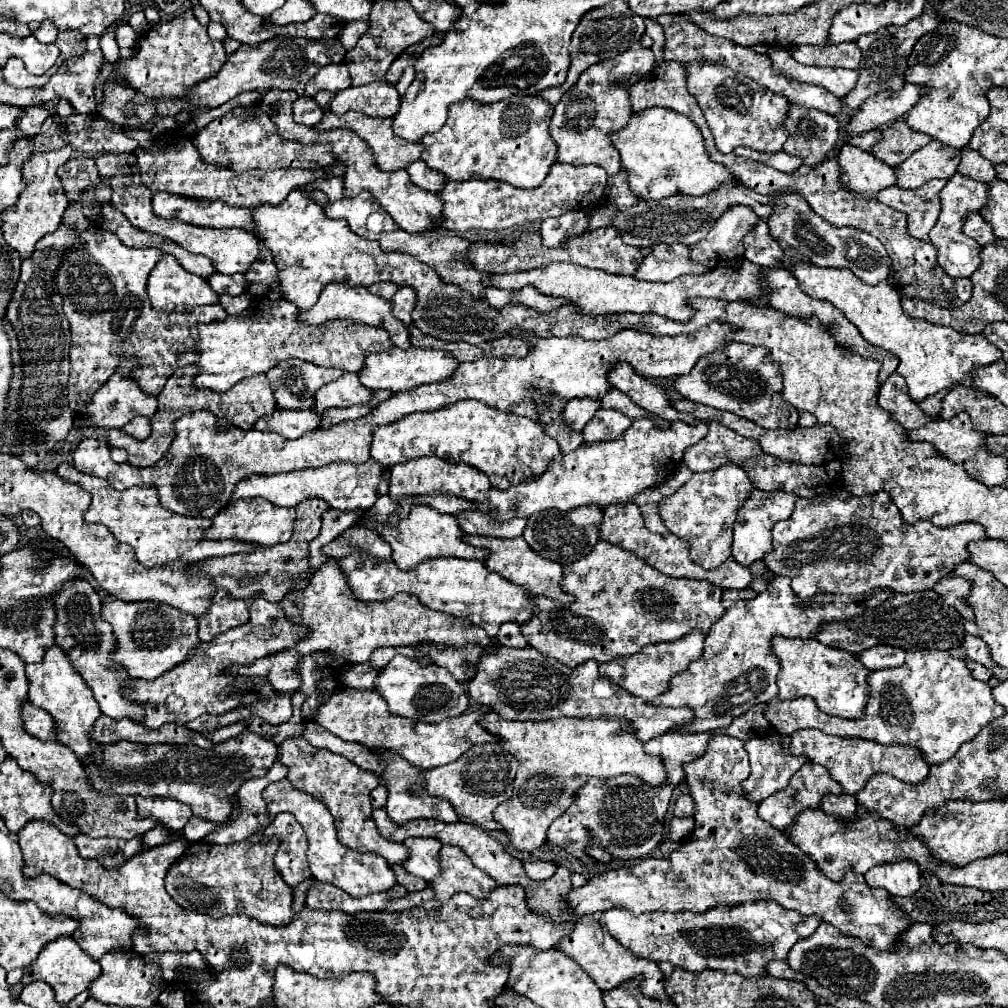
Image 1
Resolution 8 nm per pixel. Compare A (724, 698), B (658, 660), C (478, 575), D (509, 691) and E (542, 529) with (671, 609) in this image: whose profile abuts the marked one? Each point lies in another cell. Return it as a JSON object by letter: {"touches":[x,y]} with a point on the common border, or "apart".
{"A":{"touches":[715,622]},"B":{"touches":[654,644]},"C":{"touches":[532,614]},"D":{"touches":[559,661]},"E":{"touches":[583,557]}}

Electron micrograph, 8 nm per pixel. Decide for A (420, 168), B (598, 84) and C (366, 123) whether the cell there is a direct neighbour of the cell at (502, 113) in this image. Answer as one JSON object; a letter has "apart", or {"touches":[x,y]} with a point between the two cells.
{"A":{"touches":[433,168]},"B":{"touches":[551,135]},"C":{"touches":[422,150]}}

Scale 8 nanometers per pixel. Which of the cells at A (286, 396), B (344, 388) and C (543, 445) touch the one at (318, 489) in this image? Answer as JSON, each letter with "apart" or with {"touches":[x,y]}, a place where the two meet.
{"A":"apart","B":"apart","C":{"touches":[379,462]}}

